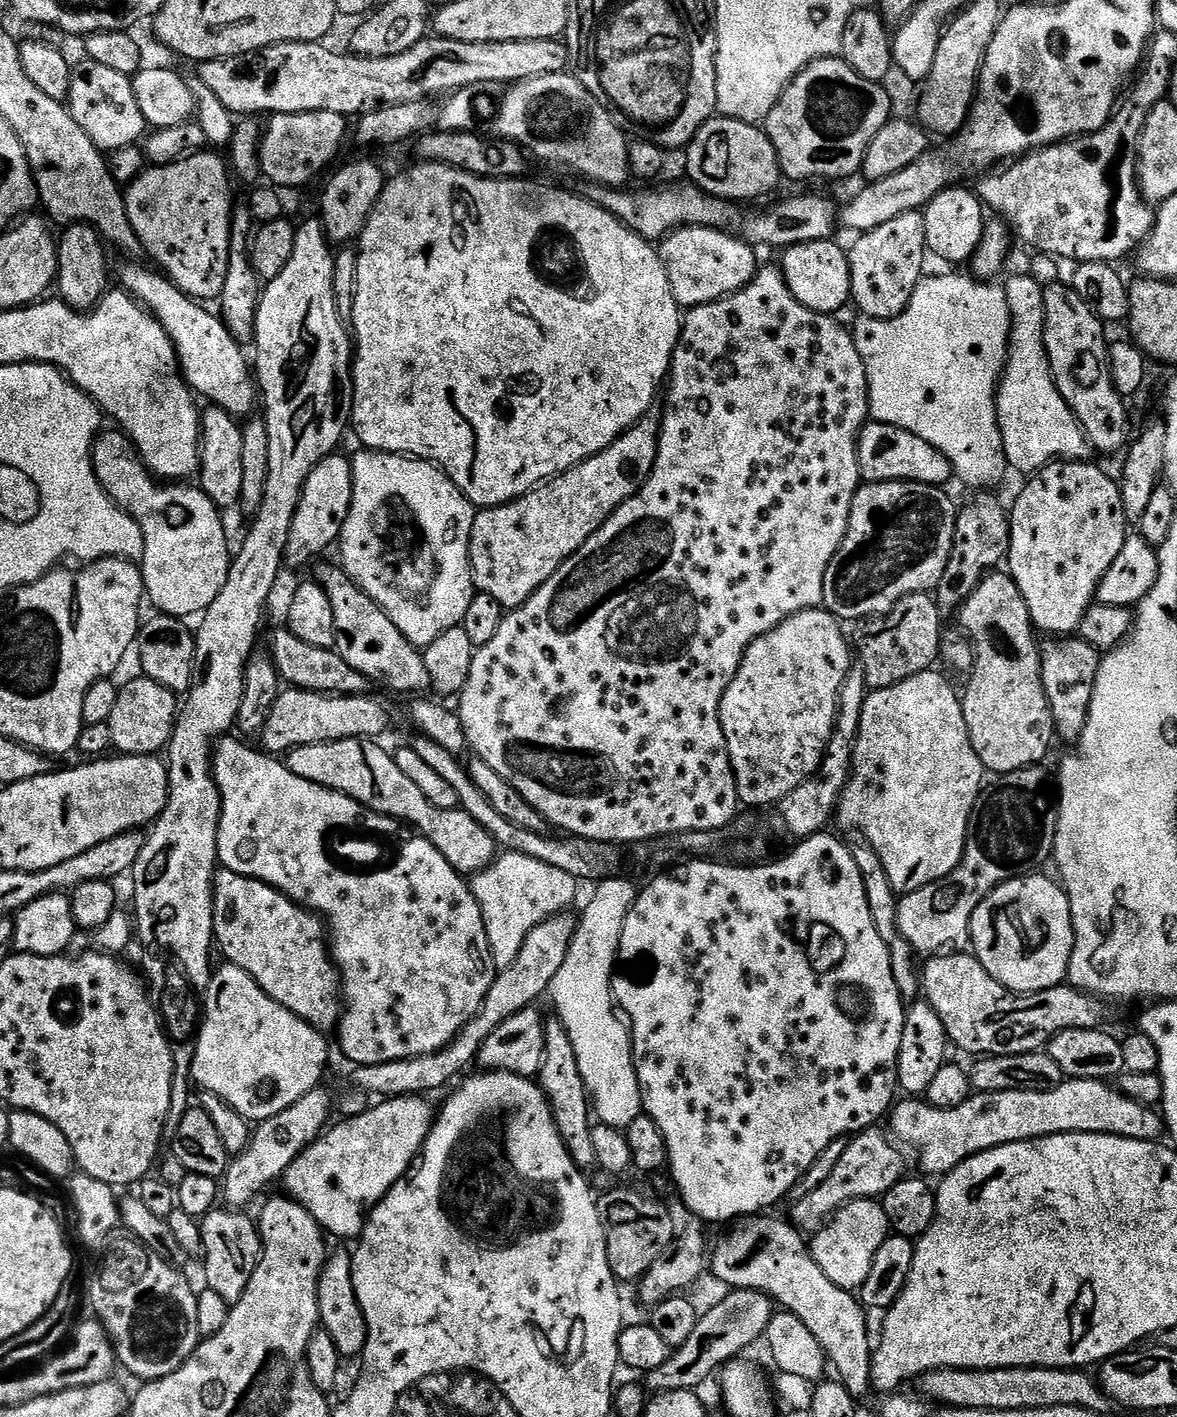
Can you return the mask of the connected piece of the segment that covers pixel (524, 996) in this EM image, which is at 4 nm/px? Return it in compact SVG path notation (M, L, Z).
M568 910L559 912L557 916L542 921L538 926L534 926L534 930L530 930L530 934L526 934L526 942L522 942L518 958L514 958L510 966L497 971L496 981L484 995L479 1013L464 1024L464 1029L450 1044L425 1056L357 1067L351 1083L376 1098L423 1097L428 1094L424 1092L436 1092L439 1088L446 1087L459 1072L467 1073L467 1068L477 1063L482 1042L486 1042L486 1038L490 1038L490 1034L494 1034L494 1030L498 1030L498 1026L502 1026L506 1018L518 1014L524 1008L533 1007L537 1003L536 999L551 989L554 974L558 974L562 962L566 962L566 950L570 950L570 942L576 933L577 917L571 916L572 914Z

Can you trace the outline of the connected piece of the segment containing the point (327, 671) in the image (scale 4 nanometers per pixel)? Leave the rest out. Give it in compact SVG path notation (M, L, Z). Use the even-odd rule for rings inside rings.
M287 627L280 629L272 636L270 655L276 664L276 672L285 685L293 688L305 688L307 692L327 692L337 696L363 696L369 691L370 682L346 658L342 658L335 648L310 646L310 642L302 642L298 634L289 632Z

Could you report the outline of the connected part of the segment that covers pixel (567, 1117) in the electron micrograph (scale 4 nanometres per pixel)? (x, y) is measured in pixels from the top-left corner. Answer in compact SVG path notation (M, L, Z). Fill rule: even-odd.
M552 1018L544 1025L546 1034L544 1057L540 1067L538 1083L546 1094L548 1105L552 1107L554 1122L558 1126L558 1134L574 1162L579 1168L592 1170L596 1168L594 1146L590 1139L594 1113L586 1090L586 1082L582 1082L582 1070L578 1070L578 1058L574 1054L574 1046L570 1043L570 1034L562 1026L558 1018Z

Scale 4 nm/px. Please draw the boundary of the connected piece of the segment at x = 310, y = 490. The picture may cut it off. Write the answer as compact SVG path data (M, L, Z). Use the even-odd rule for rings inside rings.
M333 454L327 456L306 478L302 498L298 502L298 510L294 514L294 522L290 530L290 542L284 551L284 563L290 569L304 568L311 565L328 547L335 545L344 528L346 514L350 514L352 501L352 461L346 455Z

